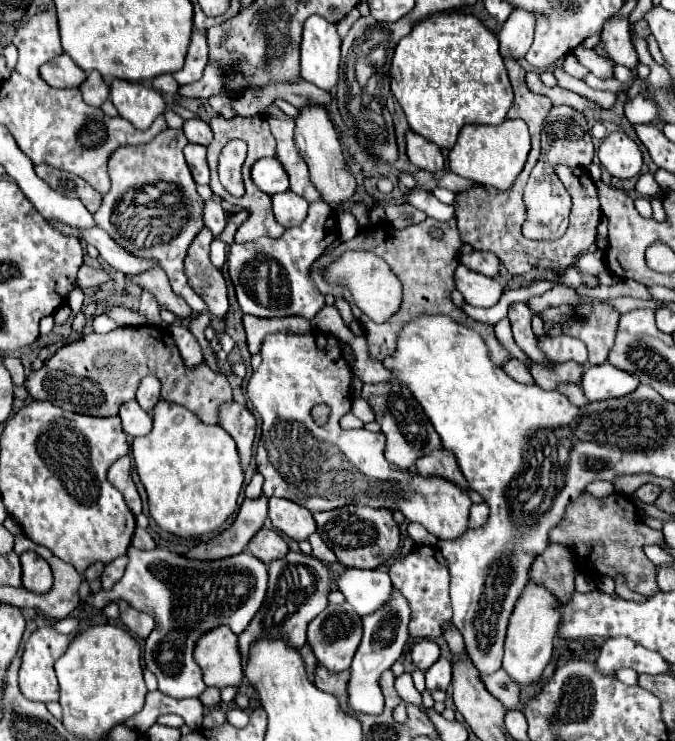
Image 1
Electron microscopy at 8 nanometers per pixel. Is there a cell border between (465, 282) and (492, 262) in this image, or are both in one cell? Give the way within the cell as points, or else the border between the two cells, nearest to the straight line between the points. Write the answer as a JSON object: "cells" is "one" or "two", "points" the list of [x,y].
{"cells":"two","points":[[461,264],[465,265],[468,269],[471,269],[472,271],[477,271],[478,273],[482,273],[482,275],[486,275],[486,277],[498,278]]}

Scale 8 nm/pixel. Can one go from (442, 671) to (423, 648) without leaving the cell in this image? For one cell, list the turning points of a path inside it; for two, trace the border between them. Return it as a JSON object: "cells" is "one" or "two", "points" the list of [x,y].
{"cells":"two","points":[[424,672],[430,669],[430,667],[432,667],[432,665],[434,665],[434,663],[436,663],[436,661],[438,661],[438,659],[442,656]]}

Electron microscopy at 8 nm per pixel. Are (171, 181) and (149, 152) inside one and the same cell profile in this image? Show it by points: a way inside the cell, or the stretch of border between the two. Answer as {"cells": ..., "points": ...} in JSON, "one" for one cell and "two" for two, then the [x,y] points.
{"cells":"one","points":[[160,167]]}

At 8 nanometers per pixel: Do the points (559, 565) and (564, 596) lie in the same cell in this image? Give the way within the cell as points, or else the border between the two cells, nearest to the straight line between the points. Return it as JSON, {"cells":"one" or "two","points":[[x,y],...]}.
{"cells":"one","points":[[559,581]]}

